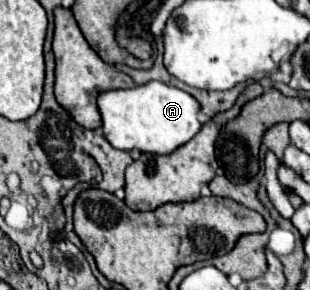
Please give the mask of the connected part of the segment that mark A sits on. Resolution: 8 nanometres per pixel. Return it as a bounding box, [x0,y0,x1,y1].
[97,81,201,155]

